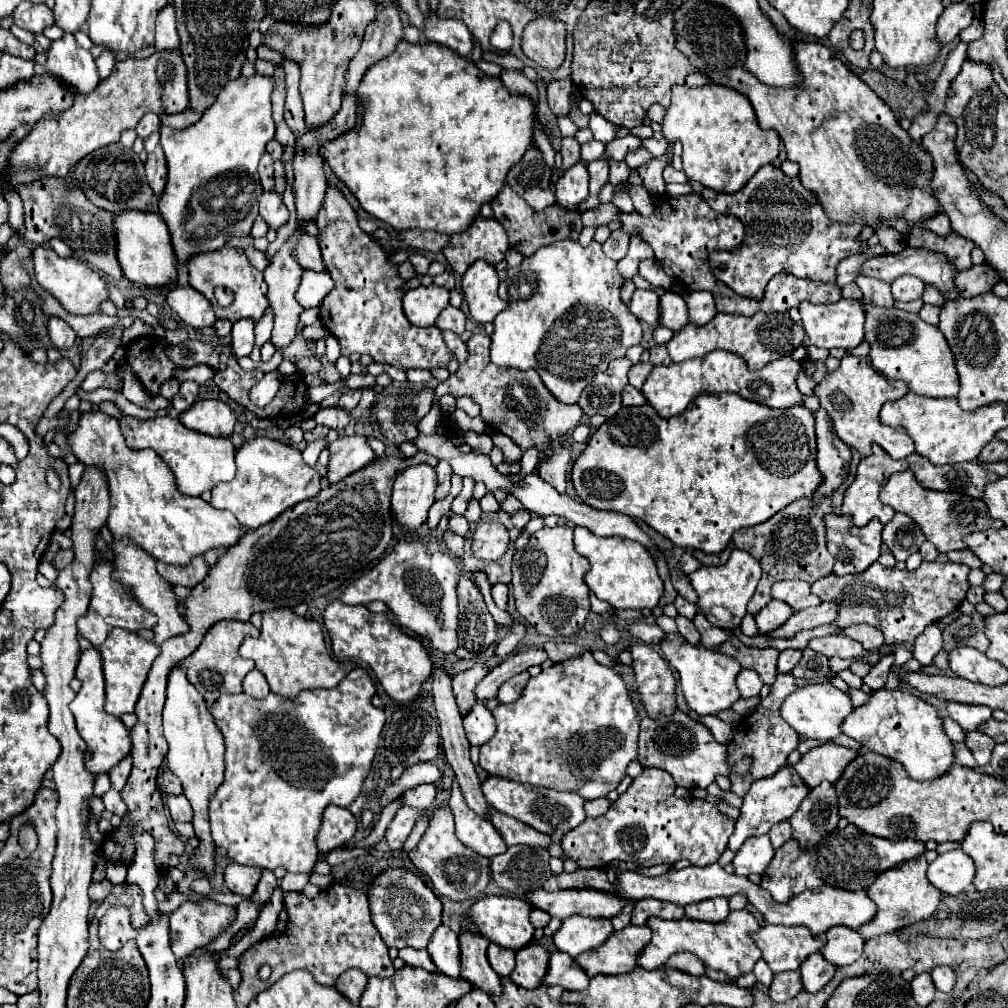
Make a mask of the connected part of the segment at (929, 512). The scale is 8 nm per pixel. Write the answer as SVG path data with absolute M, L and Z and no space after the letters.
M910 469L894 473L884 485L884 489L880 491L880 499L882 503L890 505L894 511L910 515L920 525L926 539L934 543L940 553L948 553L954 549L966 549L966 543L962 539L968 533L984 531L984 529L1000 529L1004 525L1002 521L990 519L988 507L982 499L966 497L960 493L942 493L942 491L926 489L914 479L914 473Z

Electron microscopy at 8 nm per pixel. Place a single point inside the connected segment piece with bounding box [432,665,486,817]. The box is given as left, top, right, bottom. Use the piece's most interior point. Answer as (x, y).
(456, 746)

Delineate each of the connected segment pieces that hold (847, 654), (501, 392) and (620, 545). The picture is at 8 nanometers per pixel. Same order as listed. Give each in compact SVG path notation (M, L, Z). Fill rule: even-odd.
M830 635L830 637L816 637L808 643L810 649L822 653L826 657L842 657L842 659L864 659L868 665L878 665L882 659L880 649L868 651L862 647L860 641L854 641L844 635Z
M474 335L468 339L468 351L470 357L464 365L460 365L458 373L450 375L442 385L438 385L434 389L434 405L432 411L418 421L418 431L432 435L436 431L436 425L440 421L440 397L442 395L454 395L458 397L470 397L474 403L480 405L482 413L480 417L484 419L484 423L488 423L488 427L492 427L494 431L500 431L504 435L508 435L522 451L536 447L540 451L538 455L538 467L536 473L548 481L552 487L556 487L560 493L566 493L566 487L570 485L570 475L568 475L568 467L570 467L570 459L572 459L572 445L566 439L568 433L580 423L582 417L582 409L574 403L560 403L558 399L554 399L554 395L550 395L550 391L546 391L546 385L542 383L542 379L538 379L538 373L534 369L510 369L510 367L498 367L490 361L490 337L488 335ZM552 447L554 455L546 457L546 449Z
M576 527L574 547L590 561L590 571L584 579L598 599L610 603L614 609L652 609L658 605L664 593L664 583L658 577L658 569L652 555L638 541L622 537L598 537L584 527Z

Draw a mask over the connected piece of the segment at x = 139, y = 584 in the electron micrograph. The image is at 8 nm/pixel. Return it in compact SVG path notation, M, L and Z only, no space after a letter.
M126 539L114 541L114 543L110 545L110 549L116 553L116 561L114 561L116 571L114 571L114 577L116 577L120 583L132 587L130 591L134 593L134 597L140 601L142 607L146 607L146 609L150 609L152 613L158 615L158 623L156 623L156 627L154 627L154 633L156 633L154 643L160 645L162 641L166 641L166 639L170 639L170 637L176 637L176 635L186 633L186 631L188 631L188 623L184 621L182 613L178 611L180 605L178 605L176 595L172 593L170 583L166 583L166 581L158 575L158 571L156 571L156 559L154 559L152 555L148 555L146 551L142 551L140 547L136 547L134 543L128 543Z

